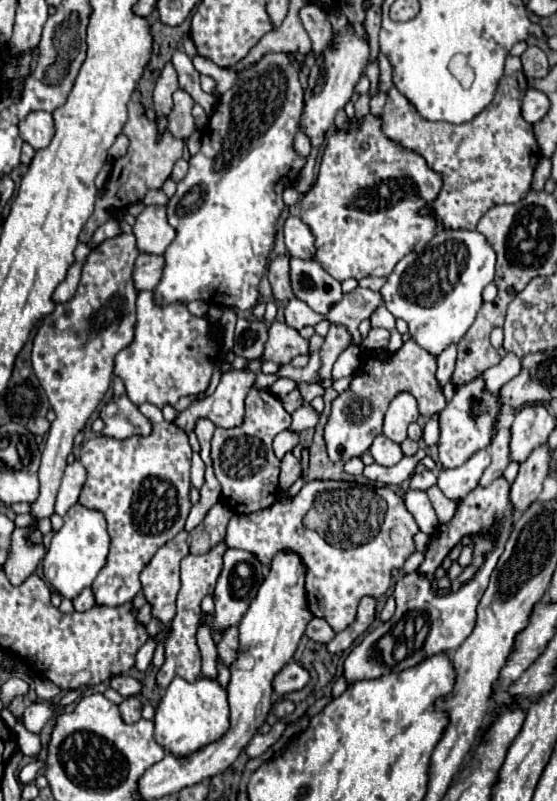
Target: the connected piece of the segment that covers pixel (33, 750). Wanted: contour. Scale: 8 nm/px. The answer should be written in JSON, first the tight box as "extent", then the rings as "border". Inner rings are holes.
{"extent":[14,725,42,757],"border":[[[20,725],[14,727],[14,733],[16,733],[16,739],[18,739],[18,747],[26,757],[36,757],[40,753],[42,741],[40,741],[38,733],[32,733],[32,731],[28,731],[26,727],[20,727]]]}

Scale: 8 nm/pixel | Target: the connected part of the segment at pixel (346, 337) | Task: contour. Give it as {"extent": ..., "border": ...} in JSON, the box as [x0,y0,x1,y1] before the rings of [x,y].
{"extent":[318,325,352,379],"border":[[[332,325],[328,335],[326,335],[326,341],[324,345],[320,347],[320,355],[322,355],[322,369],[318,371],[320,377],[324,379],[330,379],[330,371],[332,371],[332,365],[334,361],[338,359],[338,355],[348,349],[352,345],[352,335],[346,327],[342,325]]]}

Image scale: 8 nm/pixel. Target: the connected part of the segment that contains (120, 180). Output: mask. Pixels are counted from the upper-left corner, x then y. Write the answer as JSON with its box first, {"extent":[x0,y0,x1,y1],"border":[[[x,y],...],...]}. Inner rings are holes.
{"extent":[96,91,184,207],"border":[[[134,91],[132,99],[128,103],[128,121],[126,121],[122,133],[130,139],[128,153],[122,159],[114,161],[112,175],[108,179],[108,189],[104,195],[98,197],[96,207],[128,207],[136,201],[142,201],[150,189],[160,189],[164,185],[164,181],[172,173],[174,163],[182,157],[184,141],[176,139],[168,129],[164,133],[160,133],[158,121],[150,121],[144,115],[144,107],[140,103],[138,91]]]}

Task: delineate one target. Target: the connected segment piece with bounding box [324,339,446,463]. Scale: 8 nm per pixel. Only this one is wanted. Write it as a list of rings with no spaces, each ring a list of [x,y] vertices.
[[[408,339],[392,357],[388,357],[388,361],[378,361],[372,355],[364,357],[358,373],[354,375],[354,381],[350,383],[350,389],[334,399],[332,415],[324,427],[324,439],[330,461],[346,463],[352,457],[362,457],[370,449],[376,435],[382,433],[386,409],[394,395],[398,395],[400,391],[410,391],[416,397],[420,397],[422,393],[426,417],[438,415],[438,411],[442,411],[442,407],[446,405],[440,383],[436,379],[436,355],[420,347],[414,339]]]

